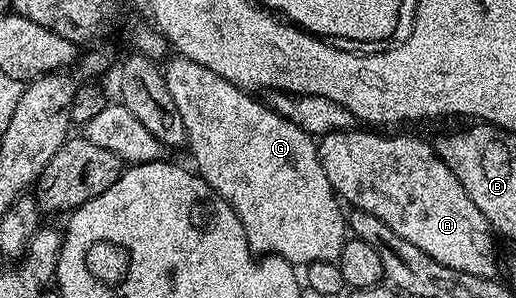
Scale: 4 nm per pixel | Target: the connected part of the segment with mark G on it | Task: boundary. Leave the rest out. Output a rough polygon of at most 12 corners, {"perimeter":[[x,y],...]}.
{"perimeter":[[176,54],[194,170],[252,252],[336,262],[349,219],[316,140]]}

